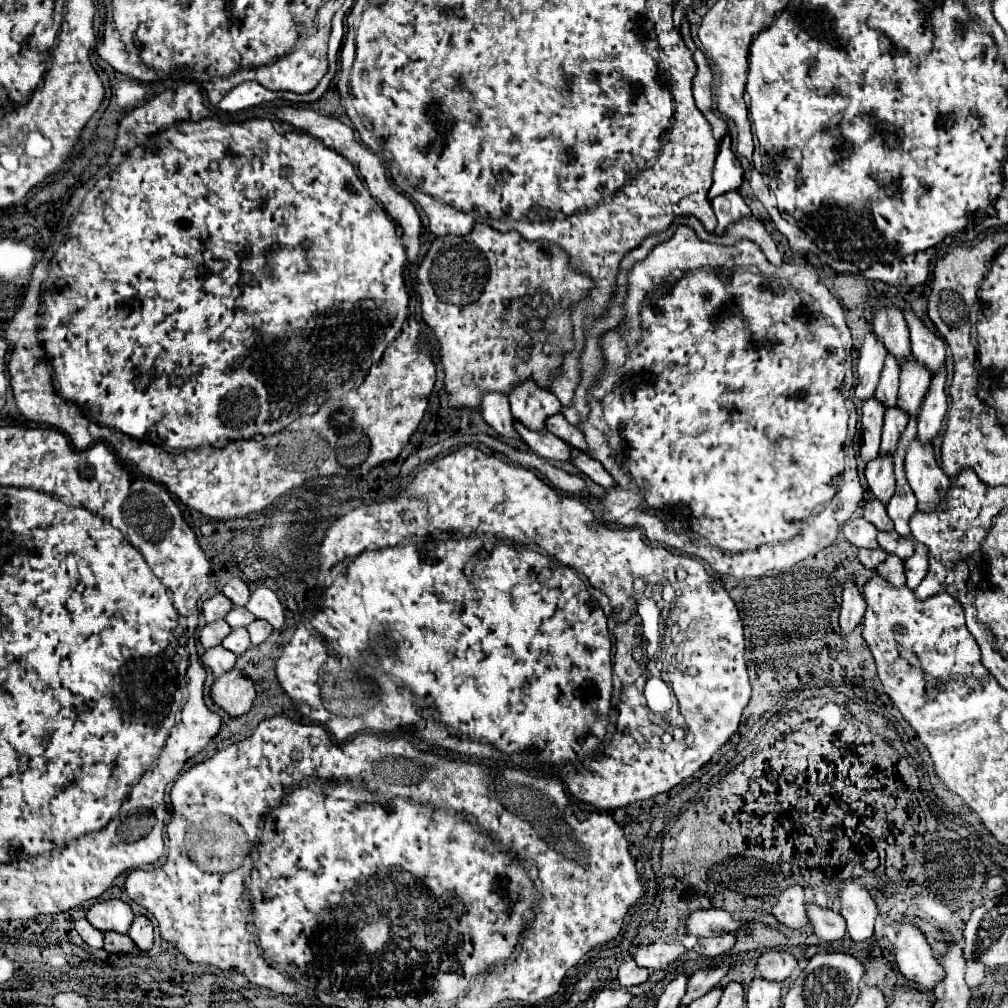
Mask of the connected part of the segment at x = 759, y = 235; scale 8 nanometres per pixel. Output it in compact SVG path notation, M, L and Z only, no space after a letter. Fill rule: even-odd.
M754 215L744 217L744 219L740 219L740 221L732 223L732 225L724 231L724 235L718 235L718 237L714 239L714 243L722 243L722 245L730 243L730 245L732 245L736 239L742 239L742 237L746 237L746 239L754 241L756 245L760 245L760 249L764 251L764 255L768 257L770 263L774 263L774 265L780 265L780 263L782 263L782 255L778 253L778 247L776 247L776 243L774 243L774 239L772 239L770 233L766 231L764 223L762 223L760 219L756 219Z

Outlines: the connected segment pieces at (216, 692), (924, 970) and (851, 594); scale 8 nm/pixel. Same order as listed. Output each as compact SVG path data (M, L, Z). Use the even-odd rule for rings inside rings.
M234 667L232 671L226 671L214 681L210 695L218 707L238 717L248 713L248 709L252 707L252 701L256 699L256 689L252 679L244 675L244 671Z
M902 923L898 927L894 955L900 973L924 989L934 989L934 985L944 979L944 971L934 959L926 937L914 923Z
M850 575L850 579L846 579L844 583L844 591L842 591L842 611L840 611L840 627L842 633L848 635L860 621L862 615L866 611L866 603L862 593L856 587L856 577Z

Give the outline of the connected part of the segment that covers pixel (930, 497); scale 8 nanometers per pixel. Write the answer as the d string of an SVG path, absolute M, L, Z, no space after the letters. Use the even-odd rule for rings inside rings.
M918 437L910 443L906 451L906 477L922 511L942 507L950 477L936 463L932 443L922 443Z

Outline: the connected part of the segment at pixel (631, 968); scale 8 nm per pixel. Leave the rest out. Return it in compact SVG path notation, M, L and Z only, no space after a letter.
M628 959L628 961L622 963L620 969L618 969L618 981L620 981L622 987L634 987L634 985L640 985L640 983L644 983L648 977L650 977L648 969L638 967L634 959Z

